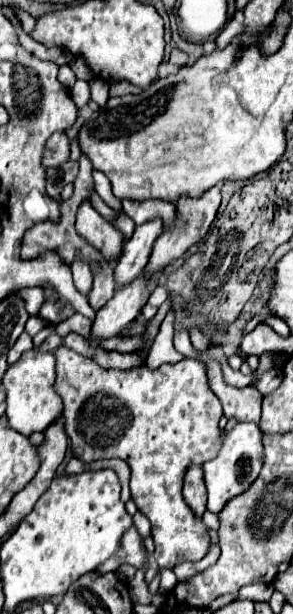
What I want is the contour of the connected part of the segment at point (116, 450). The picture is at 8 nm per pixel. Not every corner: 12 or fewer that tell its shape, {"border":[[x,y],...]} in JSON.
{"border":[[55,349],[73,455],[131,465],[153,559],[209,549],[183,501],[219,453],[197,359],[103,369]]}

